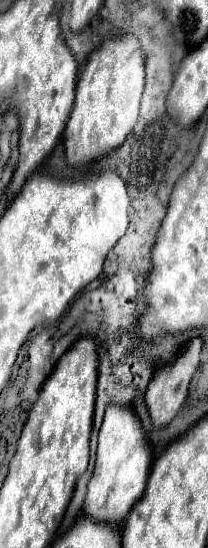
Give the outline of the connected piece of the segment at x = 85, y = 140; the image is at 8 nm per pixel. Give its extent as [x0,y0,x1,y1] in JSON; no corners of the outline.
[64,35,144,165]

